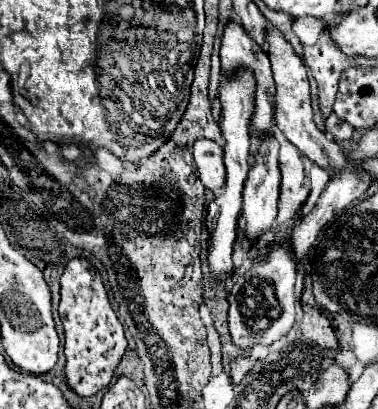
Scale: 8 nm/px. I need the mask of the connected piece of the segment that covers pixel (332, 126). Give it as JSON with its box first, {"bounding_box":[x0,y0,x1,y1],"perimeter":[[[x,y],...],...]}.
{"bounding_box":[326,113,352,143],"perimeter":[[[330,113],[330,117],[326,119],[326,133],[336,141],[336,143],[342,143],[346,139],[352,137],[352,125],[340,121],[334,113]]]}

